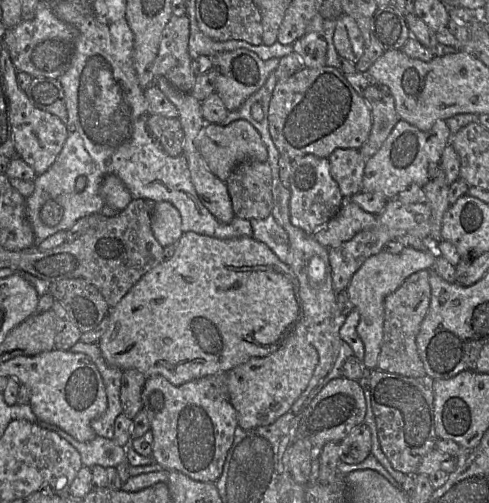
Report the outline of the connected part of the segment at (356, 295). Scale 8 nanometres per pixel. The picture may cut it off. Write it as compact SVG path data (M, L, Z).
M406 246L398 254L383 250L368 258L352 277L347 292L355 309L360 313L357 333L364 344L363 365L366 369L375 370L378 368L384 333L385 298L397 290L410 275L420 270L432 269L437 255L439 254L434 249L420 251L410 246Z

